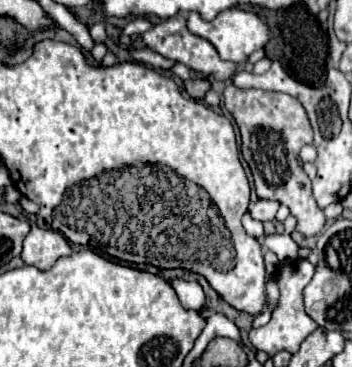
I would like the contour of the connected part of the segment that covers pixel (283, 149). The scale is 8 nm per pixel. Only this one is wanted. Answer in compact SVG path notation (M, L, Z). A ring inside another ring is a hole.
M228 86L224 90L224 106L234 116L240 136L242 136L242 156L248 162L254 188L258 198L278 200L290 208L290 212L298 218L298 230L306 236L318 234L324 224L324 212L312 198L310 180L302 170L302 162L298 158L300 148L312 144L312 128L302 104L290 96L280 92L266 90L240 90L236 86Z

